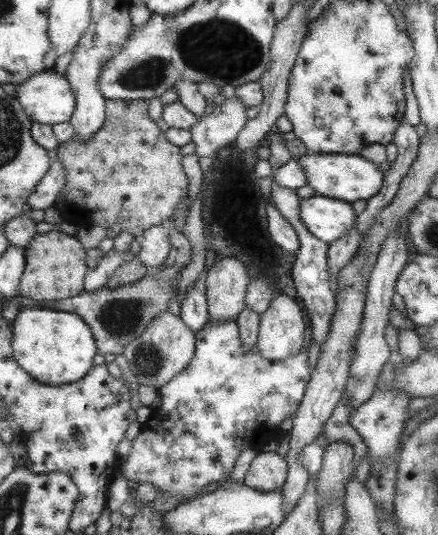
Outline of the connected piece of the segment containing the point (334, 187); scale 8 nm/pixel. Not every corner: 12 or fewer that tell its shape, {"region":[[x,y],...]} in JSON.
{"region":[[303,153],[307,185],[346,202],[375,197],[386,172],[359,154]]}

